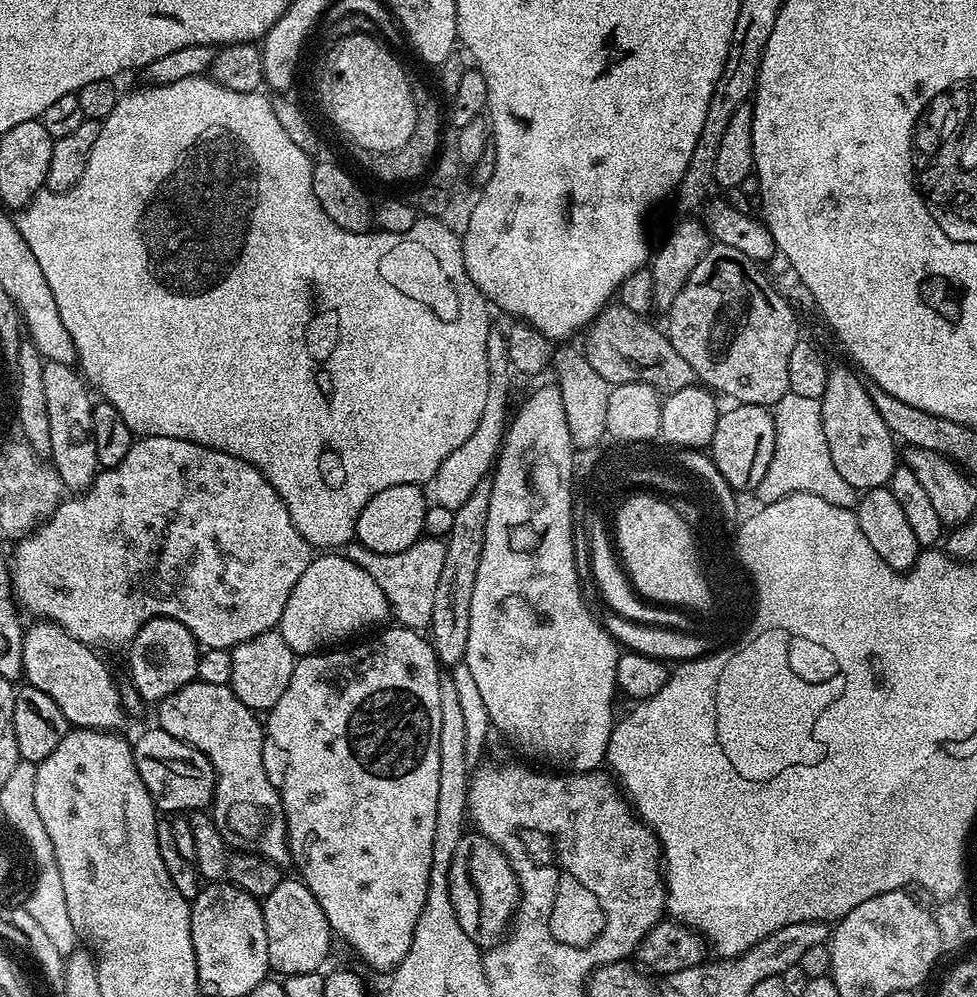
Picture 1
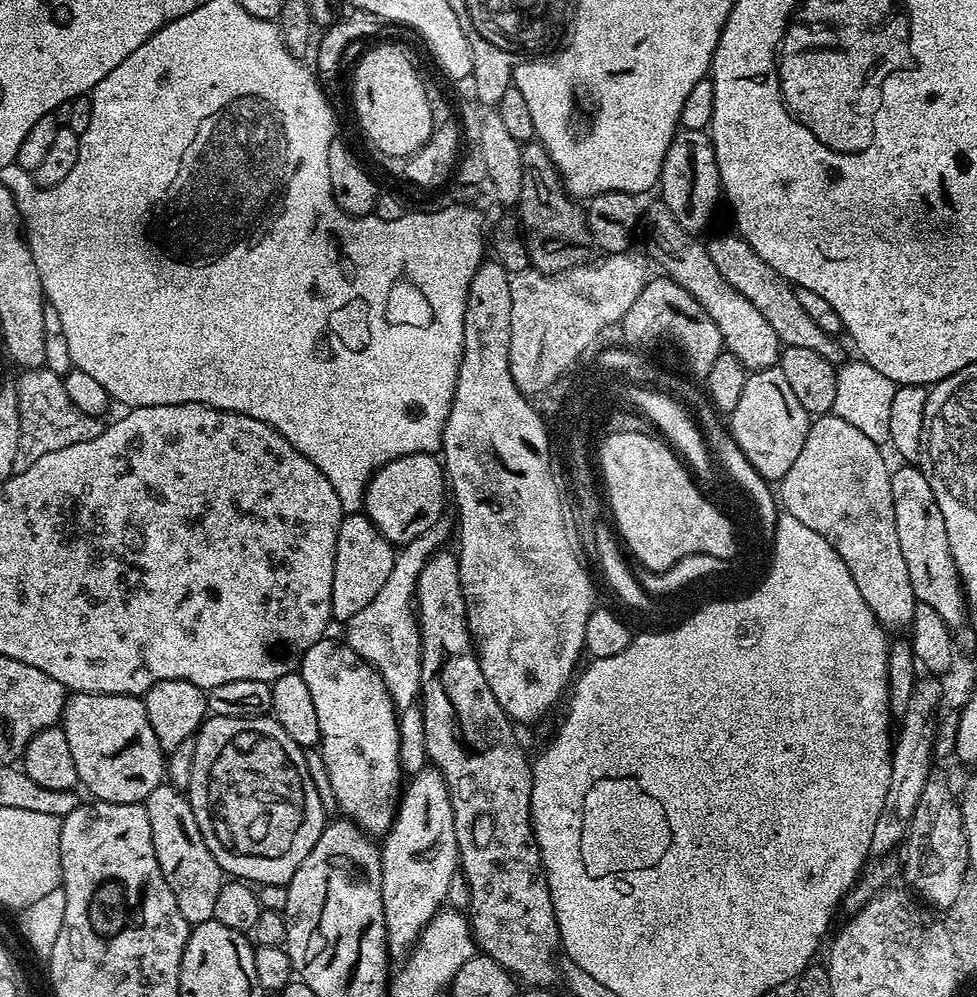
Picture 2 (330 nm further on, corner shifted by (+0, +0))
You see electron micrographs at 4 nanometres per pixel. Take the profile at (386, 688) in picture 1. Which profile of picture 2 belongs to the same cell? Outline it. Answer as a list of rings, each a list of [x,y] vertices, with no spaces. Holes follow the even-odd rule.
[[[325,638],[318,641],[302,658],[299,666],[300,677],[314,698],[314,710],[318,710],[318,730],[320,743],[318,753],[324,759],[324,768],[328,771],[328,784],[332,787],[332,796],[340,803],[345,817],[353,820],[369,837],[380,838],[387,833],[396,819],[398,801],[402,795],[402,769],[400,767],[400,722],[398,709],[392,703],[390,694],[376,670],[347,644],[339,639]]]

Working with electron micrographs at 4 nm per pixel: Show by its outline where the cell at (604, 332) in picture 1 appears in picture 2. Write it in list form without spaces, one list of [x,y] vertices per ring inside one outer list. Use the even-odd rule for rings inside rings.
[[[528,142],[520,149],[522,162],[522,190],[518,203],[518,217],[523,231],[523,241],[531,260],[531,267],[538,272],[554,273],[564,272],[573,264],[582,264],[594,252],[592,236],[588,232],[586,212],[580,208],[575,199],[566,191],[564,181],[560,179],[556,165],[548,157],[548,151],[539,142]]]

